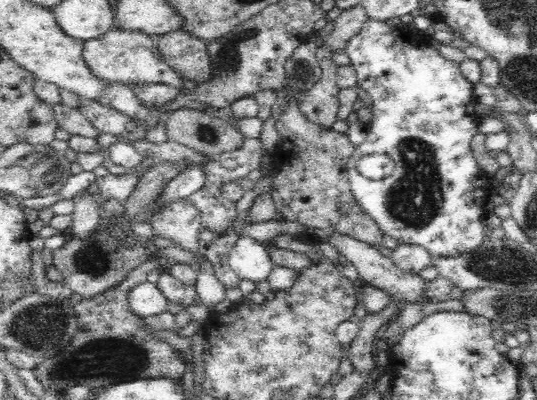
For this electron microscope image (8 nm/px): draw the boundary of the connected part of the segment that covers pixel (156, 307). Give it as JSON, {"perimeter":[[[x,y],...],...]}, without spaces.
{"perimeter":[[[145,281],[136,285],[128,294],[128,308],[141,318],[168,311],[169,301],[157,283]]]}

